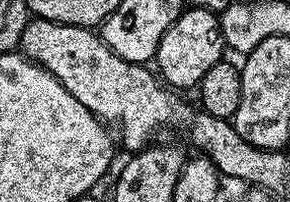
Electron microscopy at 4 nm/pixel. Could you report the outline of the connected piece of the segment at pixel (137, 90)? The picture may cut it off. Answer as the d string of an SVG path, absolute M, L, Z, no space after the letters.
M31 19L24 27L24 35L20 46L22 56L36 65L42 65L54 78L92 115L96 115L98 120L107 126L118 128L117 136L120 138L120 145L126 151L137 151L145 149L155 140L157 133L162 133L165 129L178 129L181 125L186 125L190 121L190 105L186 101L181 101L179 94L175 90L160 83L159 78L153 72L150 73L145 64L137 61L125 61L120 55L116 55L102 40L96 35L93 28L85 25L61 25L55 21L44 21L41 19Z

